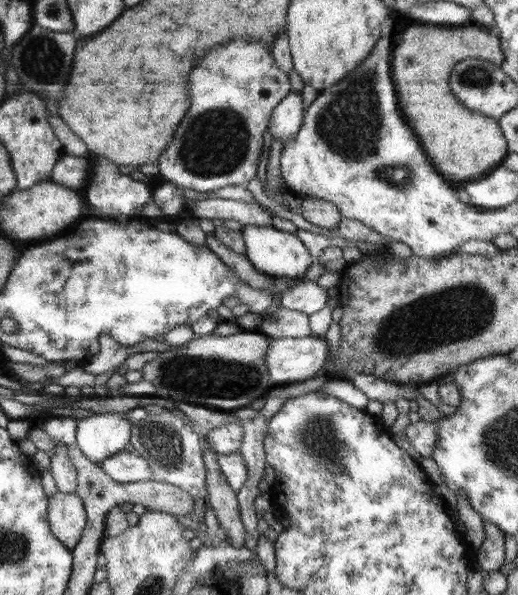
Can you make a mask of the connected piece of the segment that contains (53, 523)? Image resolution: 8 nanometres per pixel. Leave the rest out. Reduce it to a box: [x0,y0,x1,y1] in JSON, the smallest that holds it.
[47,492,87,549]

